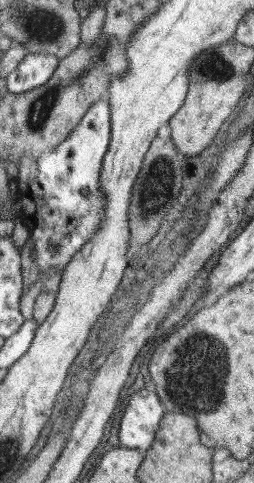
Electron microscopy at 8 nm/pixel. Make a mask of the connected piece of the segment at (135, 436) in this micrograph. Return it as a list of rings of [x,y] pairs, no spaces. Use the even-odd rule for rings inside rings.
[[[151,385],[134,389],[119,427],[121,447],[140,449],[146,453],[156,440],[156,432],[167,410]]]

